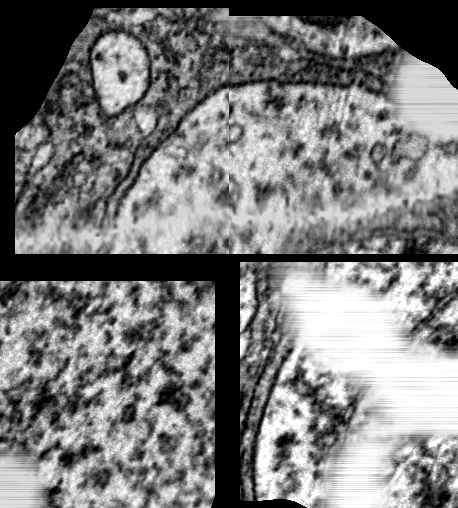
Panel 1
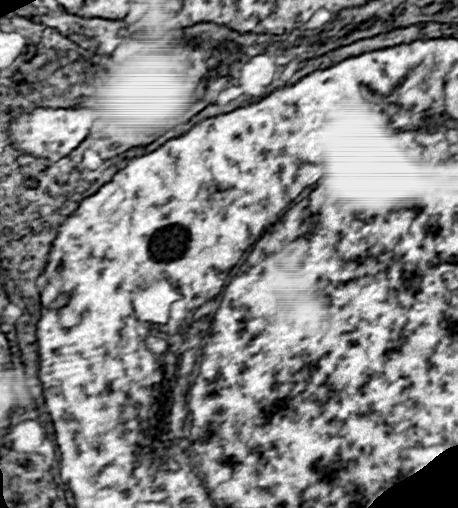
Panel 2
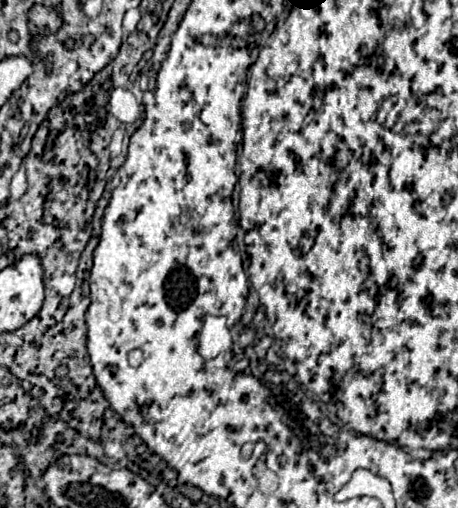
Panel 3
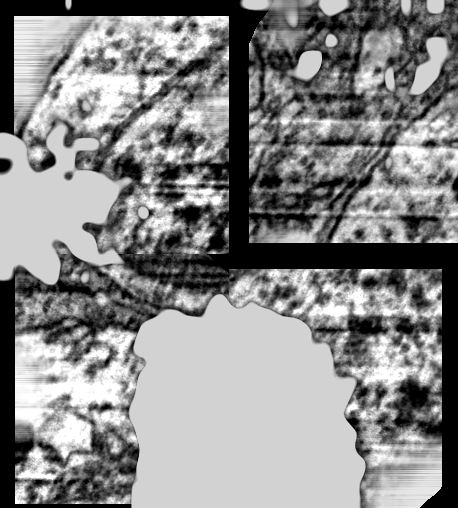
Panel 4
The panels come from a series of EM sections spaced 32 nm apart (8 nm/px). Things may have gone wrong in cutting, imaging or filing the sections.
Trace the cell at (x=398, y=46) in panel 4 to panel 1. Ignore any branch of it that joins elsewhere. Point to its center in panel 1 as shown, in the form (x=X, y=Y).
(x=119, y=64)

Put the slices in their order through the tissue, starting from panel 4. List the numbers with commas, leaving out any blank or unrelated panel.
4, 2, 3, 1

